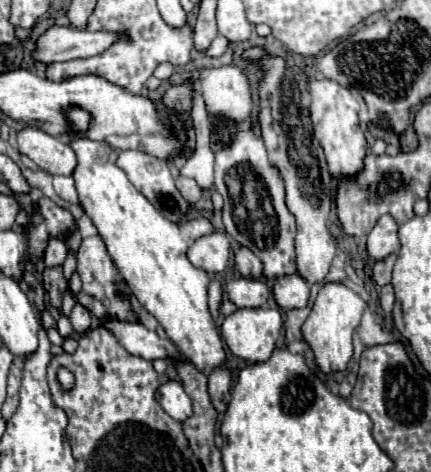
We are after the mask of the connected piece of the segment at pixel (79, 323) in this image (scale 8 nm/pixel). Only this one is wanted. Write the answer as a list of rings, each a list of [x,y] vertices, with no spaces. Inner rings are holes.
[[[76,304],[74,310],[72,310],[72,314],[70,314],[70,322],[72,322],[74,332],[84,334],[92,326],[92,316],[90,316],[90,312],[82,304]]]

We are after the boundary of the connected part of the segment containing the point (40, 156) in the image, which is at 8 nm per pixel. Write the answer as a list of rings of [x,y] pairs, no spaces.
[[[34,126],[22,128],[16,134],[16,140],[20,154],[34,160],[42,170],[50,174],[72,174],[76,166],[76,156],[68,144]]]

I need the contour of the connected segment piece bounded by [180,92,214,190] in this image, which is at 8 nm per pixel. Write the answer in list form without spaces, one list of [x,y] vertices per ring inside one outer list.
[[[196,92],[192,104],[192,126],[196,134],[196,148],[194,154],[184,164],[184,168],[180,170],[180,174],[194,178],[202,190],[208,190],[214,186],[214,154],[212,154],[212,132],[208,124],[208,114],[200,92]]]

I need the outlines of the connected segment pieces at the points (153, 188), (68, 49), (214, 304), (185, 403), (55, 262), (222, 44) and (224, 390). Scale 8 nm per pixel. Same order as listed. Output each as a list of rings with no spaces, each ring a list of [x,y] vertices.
[[[126,150],[126,152],[120,152],[118,154],[118,160],[116,164],[126,172],[128,180],[150,200],[150,204],[168,220],[172,222],[184,222],[186,220],[186,212],[190,208],[190,204],[184,200],[184,196],[178,192],[178,188],[174,186],[174,178],[170,174],[170,168],[168,168],[168,162],[166,160],[160,160],[160,158],[154,158],[154,156],[148,156],[146,152],[140,152],[140,150]]]
[[[52,26],[46,34],[38,38],[38,48],[34,52],[34,58],[44,64],[88,58],[102,54],[122,38],[128,36],[124,32],[88,32],[88,30],[80,32],[76,28]]]
[[[212,280],[208,288],[208,298],[210,298],[210,314],[216,320],[220,314],[220,302],[222,302],[222,284]]]
[[[166,382],[164,386],[158,388],[156,398],[160,402],[160,406],[178,422],[184,422],[186,418],[192,416],[192,400],[190,396],[184,392],[180,382]]]
[[[50,240],[48,242],[48,248],[44,252],[44,266],[46,268],[52,268],[52,266],[62,266],[64,260],[68,256],[68,248],[62,240]]]
[[[218,36],[218,38],[208,46],[208,50],[206,50],[204,54],[210,56],[210,58],[218,58],[218,56],[222,56],[222,54],[226,52],[228,44],[230,44],[230,42],[228,42],[224,36]]]
[[[218,366],[208,376],[208,394],[218,412],[226,412],[230,400],[232,386],[232,370],[228,366]]]

